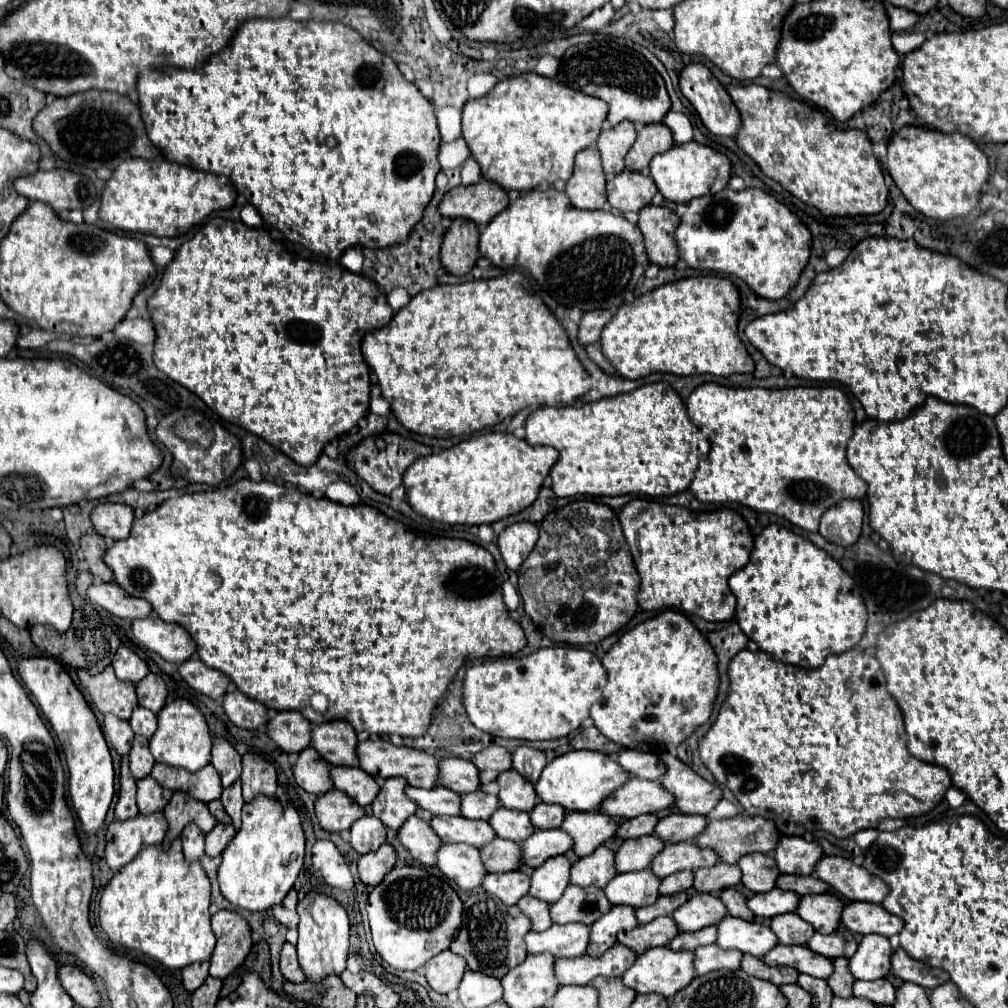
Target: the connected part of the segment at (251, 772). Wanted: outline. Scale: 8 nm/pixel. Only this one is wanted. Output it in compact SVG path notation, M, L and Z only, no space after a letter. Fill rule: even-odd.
M256 753L242 755L242 791L244 801L252 801L258 793L274 797L276 793L276 769L270 761L262 759Z

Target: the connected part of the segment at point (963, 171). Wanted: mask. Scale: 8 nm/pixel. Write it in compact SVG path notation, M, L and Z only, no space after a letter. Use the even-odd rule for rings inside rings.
M906 125L892 135L888 141L888 153L884 159L884 167L894 179L896 187L902 191L906 201L920 213L932 219L952 219L960 215L968 215L980 199L980 191L988 181L988 159L978 149L978 145L962 135L962 133L940 133L932 129L924 129L918 125Z

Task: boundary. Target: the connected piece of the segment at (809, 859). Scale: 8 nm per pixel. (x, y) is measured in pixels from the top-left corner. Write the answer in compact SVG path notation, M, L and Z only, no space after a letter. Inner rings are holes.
M782 837L774 851L780 873L792 875L812 875L822 855L822 847L804 837Z

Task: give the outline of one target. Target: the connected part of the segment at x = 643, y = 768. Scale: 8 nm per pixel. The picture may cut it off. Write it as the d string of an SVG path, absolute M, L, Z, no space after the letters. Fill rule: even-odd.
M622 749L616 759L632 777L640 779L662 779L666 773L666 763L656 753L642 753L632 749Z

